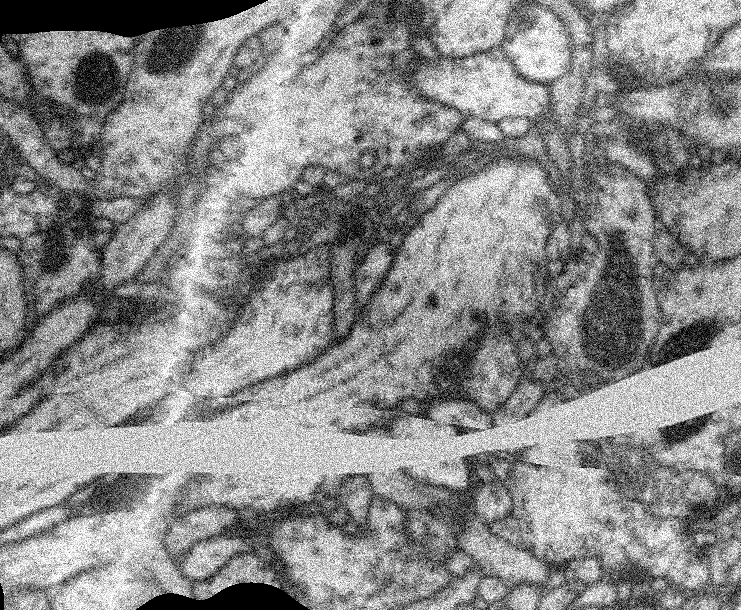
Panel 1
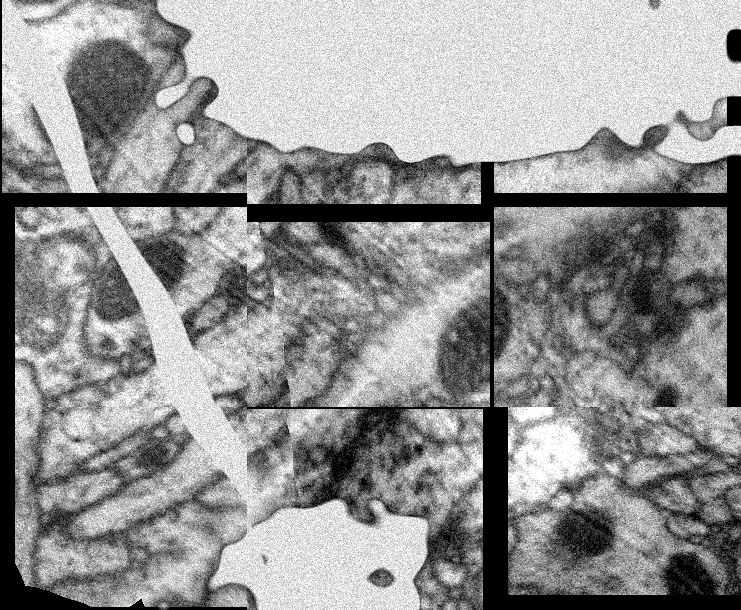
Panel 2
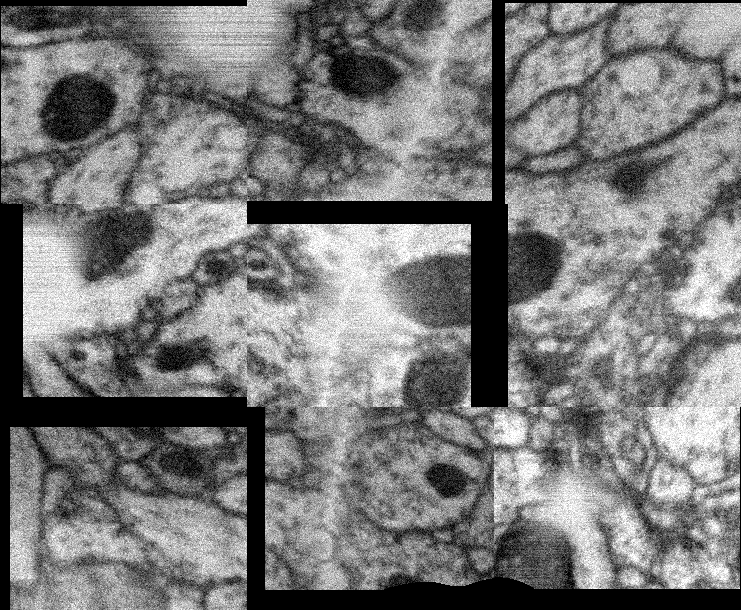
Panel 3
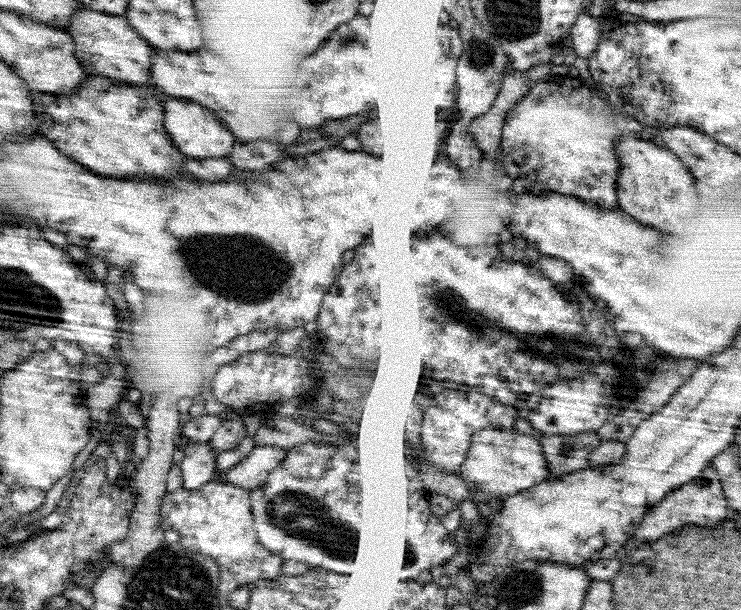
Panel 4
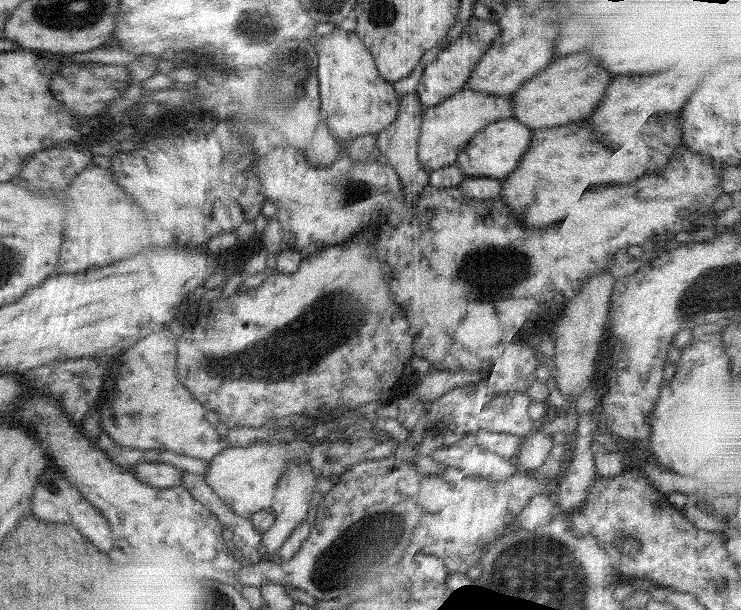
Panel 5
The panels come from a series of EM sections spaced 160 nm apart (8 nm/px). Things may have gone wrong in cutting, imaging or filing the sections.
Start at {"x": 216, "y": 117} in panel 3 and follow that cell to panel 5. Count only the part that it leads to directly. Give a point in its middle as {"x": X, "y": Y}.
{"x": 198, "y": 181}

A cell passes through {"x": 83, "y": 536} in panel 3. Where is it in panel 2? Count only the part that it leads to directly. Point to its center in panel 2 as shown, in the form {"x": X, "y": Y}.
{"x": 58, "y": 557}

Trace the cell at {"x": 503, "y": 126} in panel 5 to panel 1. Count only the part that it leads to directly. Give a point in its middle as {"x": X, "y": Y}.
{"x": 537, "y": 40}

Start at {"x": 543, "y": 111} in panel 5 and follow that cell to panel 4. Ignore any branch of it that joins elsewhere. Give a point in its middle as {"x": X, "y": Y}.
{"x": 107, "y": 45}

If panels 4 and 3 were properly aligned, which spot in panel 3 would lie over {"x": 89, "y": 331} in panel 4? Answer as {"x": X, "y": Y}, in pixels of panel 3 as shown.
{"x": 674, "y": 327}

